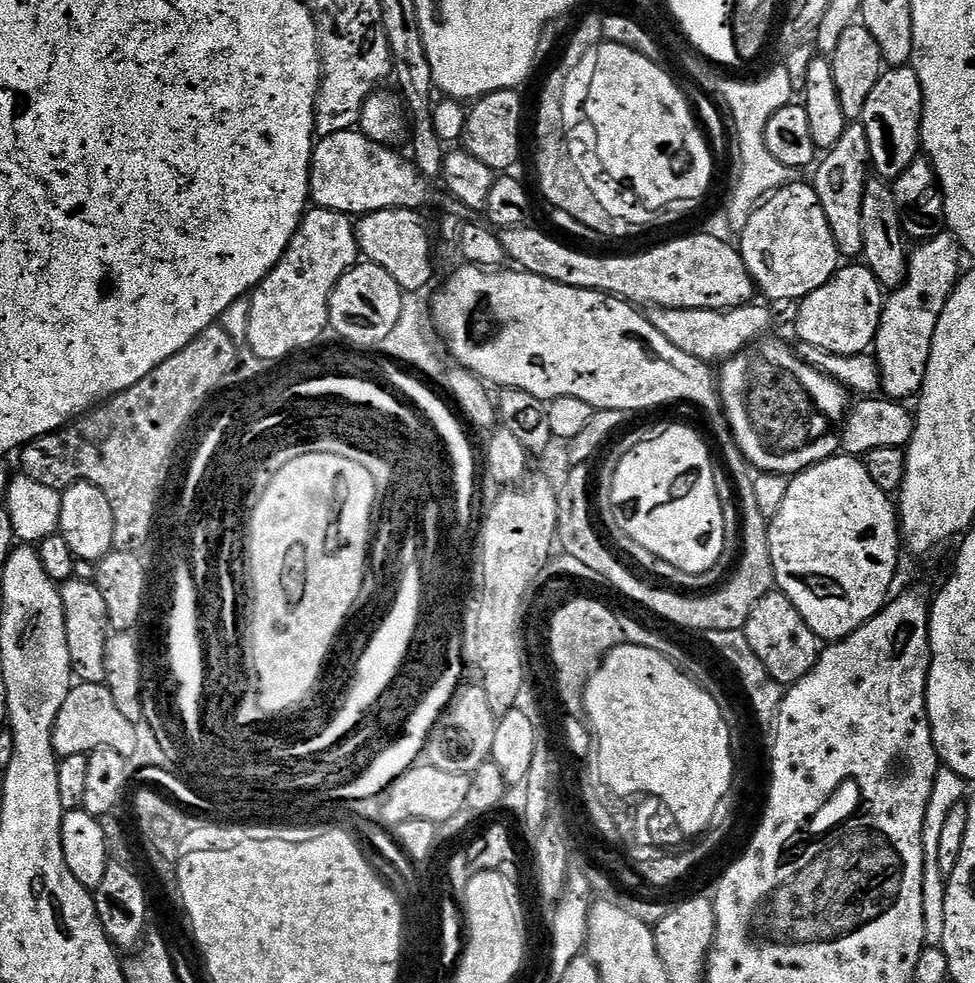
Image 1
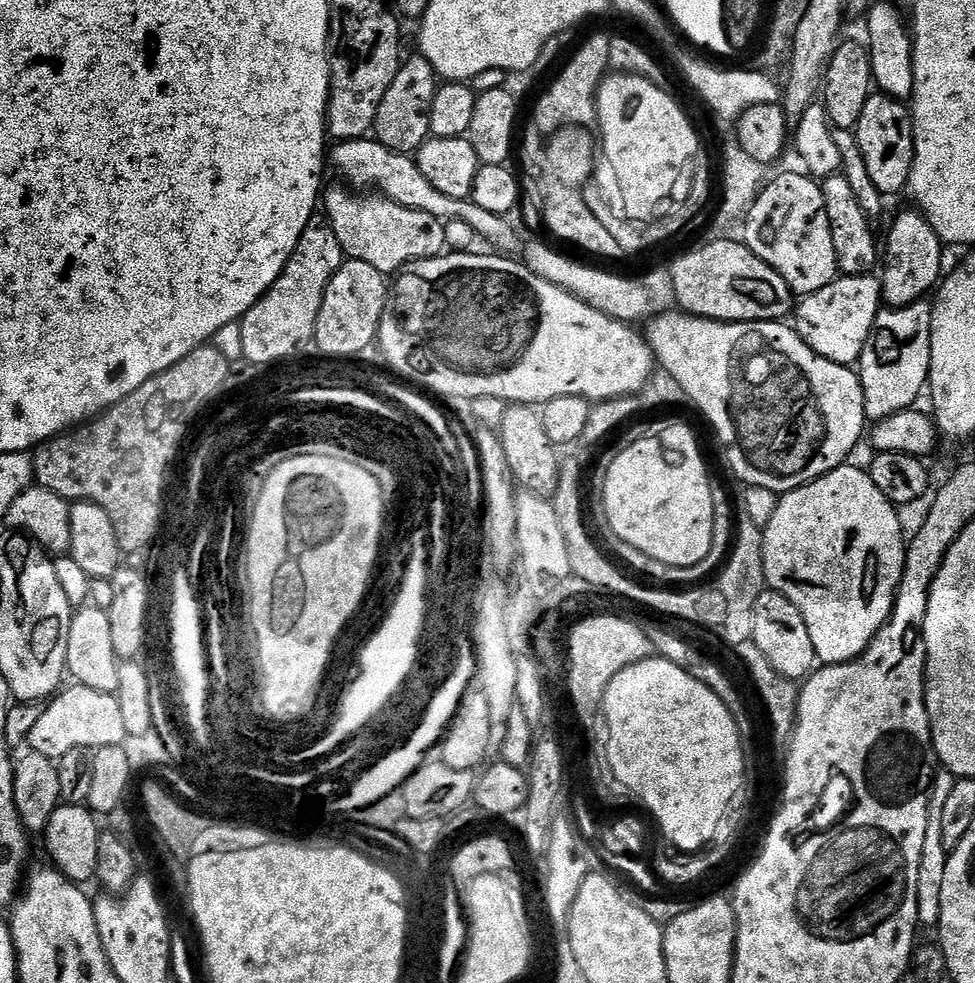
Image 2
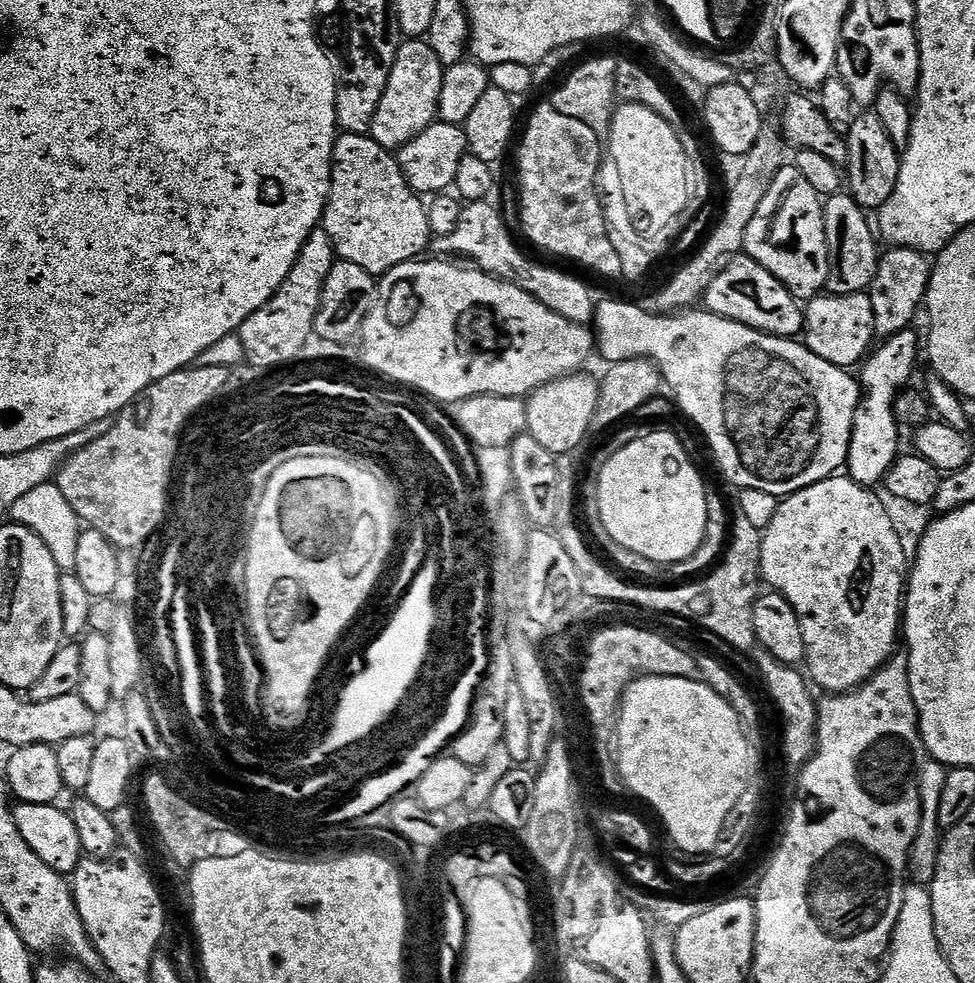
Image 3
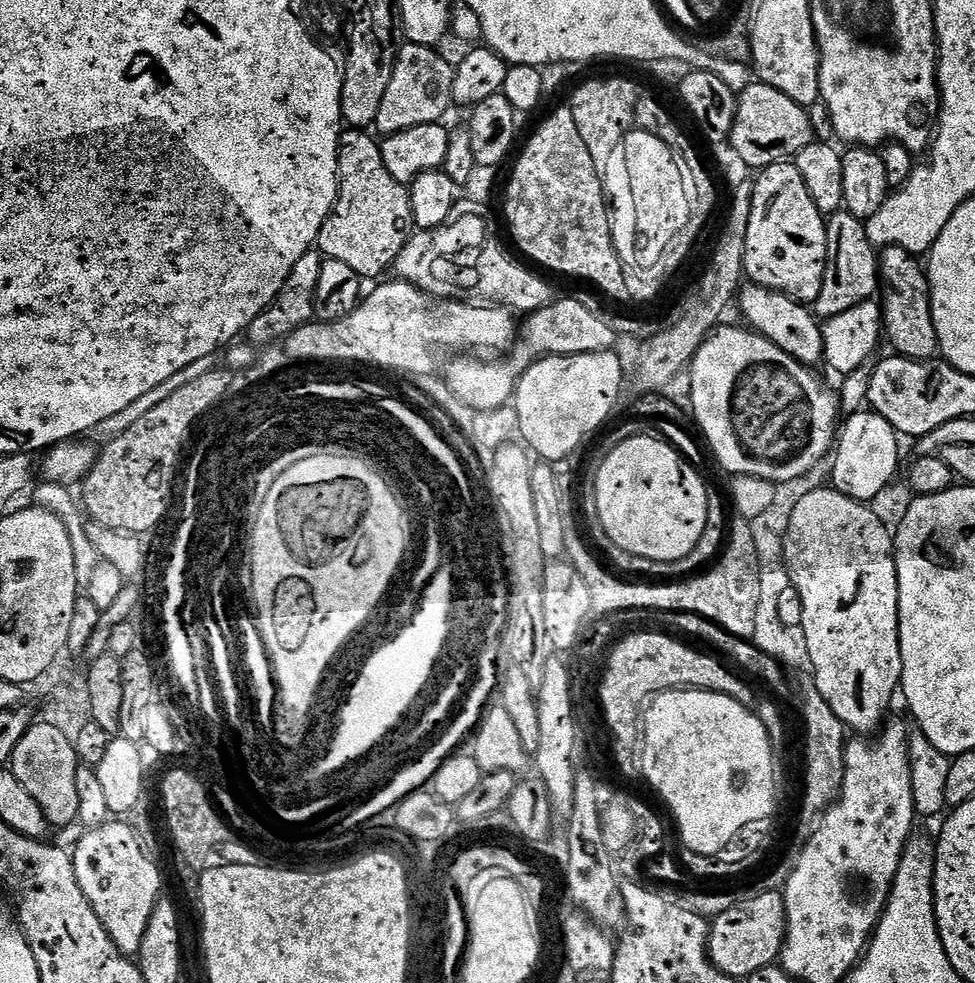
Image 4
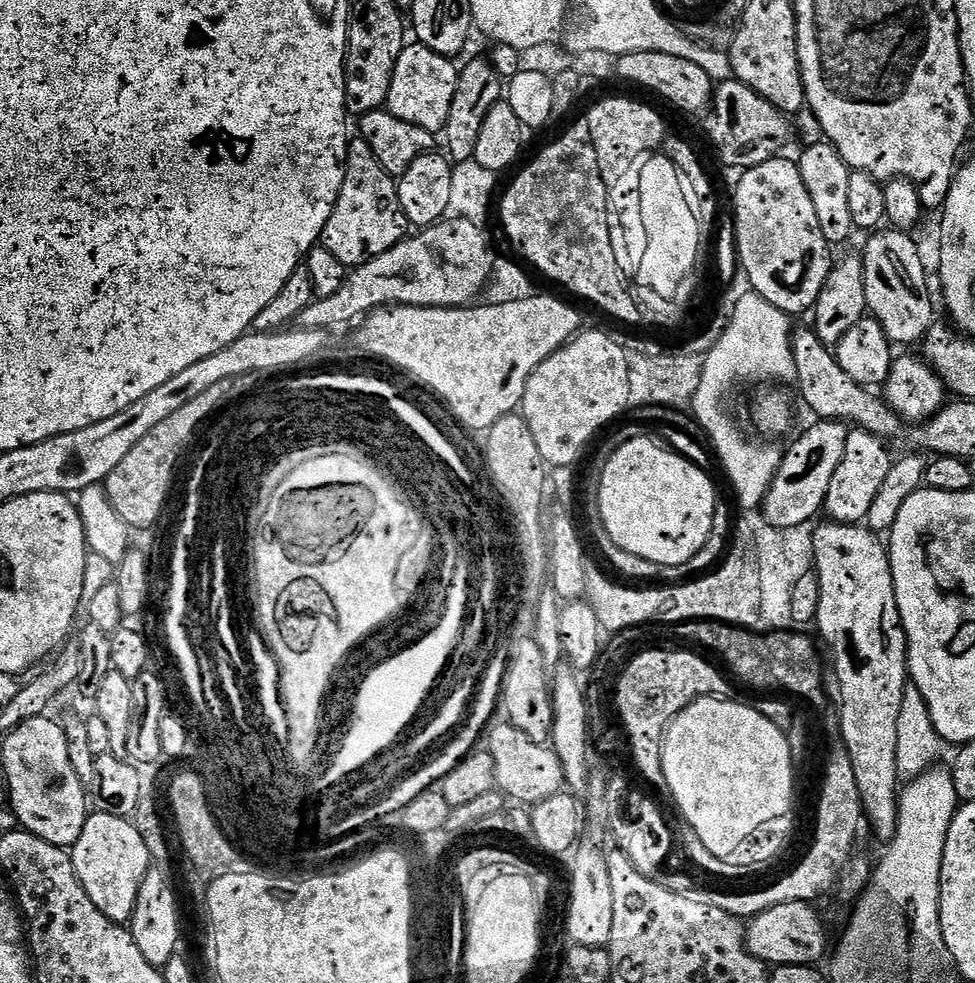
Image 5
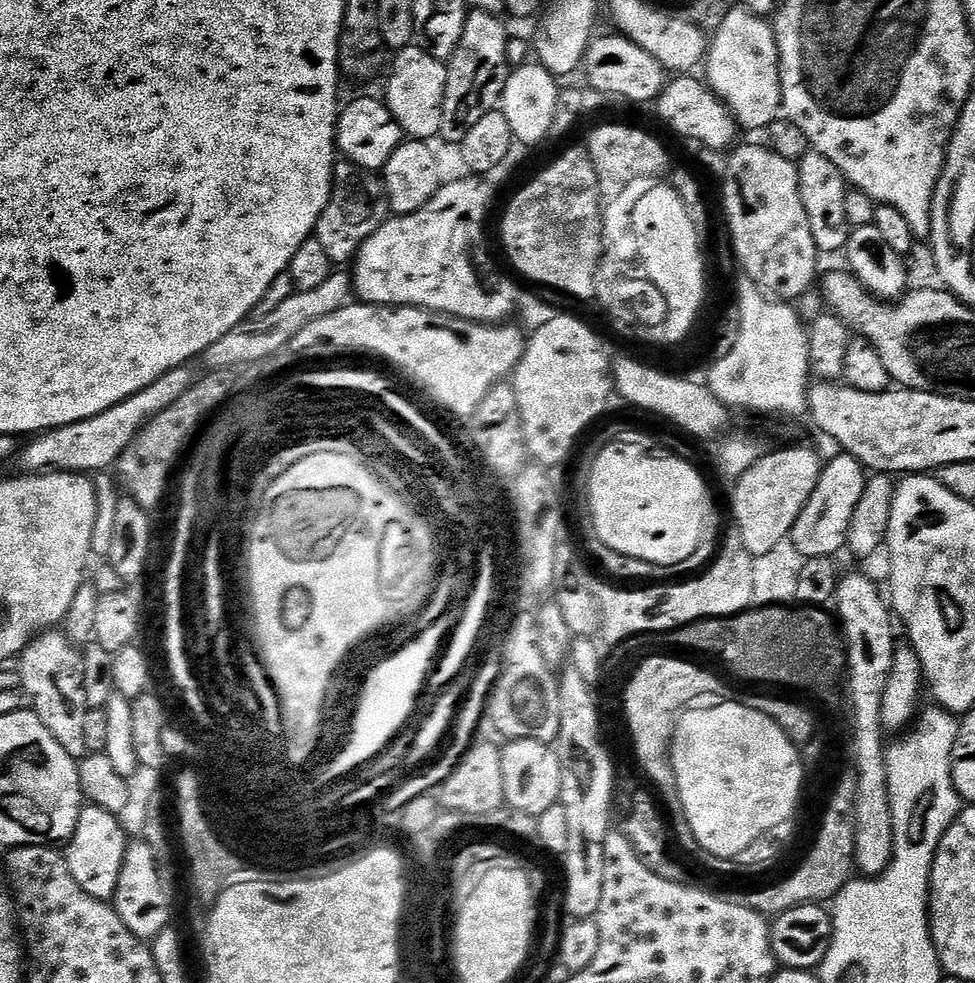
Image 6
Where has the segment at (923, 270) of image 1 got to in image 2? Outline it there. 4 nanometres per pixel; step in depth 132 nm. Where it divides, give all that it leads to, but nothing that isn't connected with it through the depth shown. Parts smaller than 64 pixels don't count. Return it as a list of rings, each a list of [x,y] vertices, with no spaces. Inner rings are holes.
[[[920,299],[904,308],[885,307],[876,316],[870,338],[858,361],[860,385],[864,391],[864,415],[869,421],[885,420],[899,412],[909,411],[912,404],[928,386],[930,370],[930,334],[932,333],[932,304]]]

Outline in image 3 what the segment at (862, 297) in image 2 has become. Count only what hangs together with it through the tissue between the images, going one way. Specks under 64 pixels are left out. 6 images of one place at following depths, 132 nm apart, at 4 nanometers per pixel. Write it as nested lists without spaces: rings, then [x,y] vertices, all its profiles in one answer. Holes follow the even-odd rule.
[[[855,292],[854,294],[842,294],[841,296],[821,294],[807,301],[802,340],[803,343],[808,345],[810,351],[818,354],[818,358],[826,358],[826,362],[830,362],[839,368],[855,369],[855,364],[857,363],[857,367],[869,355],[870,349],[874,344],[874,337],[874,306],[871,304],[868,292]]]

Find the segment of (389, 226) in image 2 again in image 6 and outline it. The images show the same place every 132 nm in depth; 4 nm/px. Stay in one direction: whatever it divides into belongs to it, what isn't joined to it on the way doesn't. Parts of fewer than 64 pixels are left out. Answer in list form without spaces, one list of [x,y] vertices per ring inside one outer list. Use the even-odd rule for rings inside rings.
[[[340,166],[336,170],[336,182],[332,197],[316,223],[315,239],[322,242],[333,265],[344,266],[359,252],[366,240],[373,236],[385,220],[389,219],[388,196],[384,193],[383,179],[377,173],[357,170],[352,166]]]

